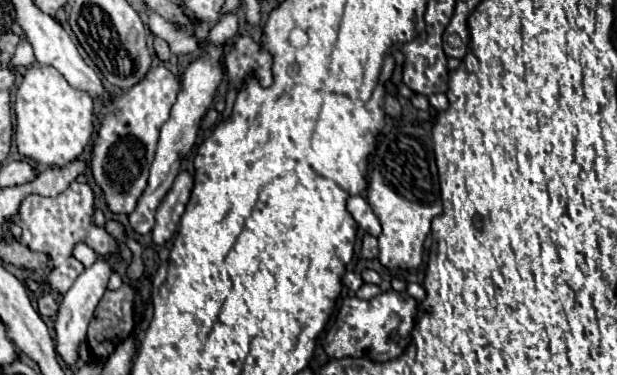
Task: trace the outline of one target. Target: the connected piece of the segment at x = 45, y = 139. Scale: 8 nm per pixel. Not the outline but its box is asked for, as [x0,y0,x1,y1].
[16,67,94,167]

